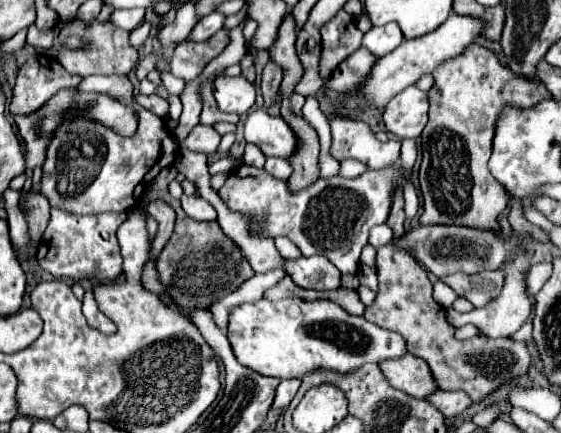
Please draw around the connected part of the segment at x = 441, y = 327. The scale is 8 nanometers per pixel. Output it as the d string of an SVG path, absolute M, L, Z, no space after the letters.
M393 245L379 247L377 277L379 277L377 297L373 305L365 309L363 317L377 323L379 327L401 333L407 341L409 353L429 363L439 389L461 387L461 391L465 391L475 403L481 403L487 395L491 395L499 387L511 383L521 375L527 375L531 355L525 343L515 341L511 337L489 339L485 335L465 341L455 339L455 327L449 325L445 309L441 309L441 305L437 305L431 297L433 283L429 281L425 269L409 253L395 249Z

